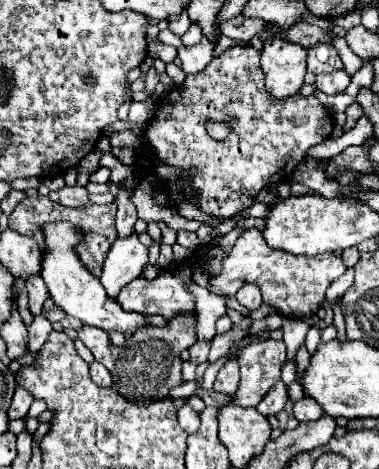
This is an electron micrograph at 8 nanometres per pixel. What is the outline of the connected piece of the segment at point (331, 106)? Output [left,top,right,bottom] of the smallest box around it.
[314,90,355,113]

